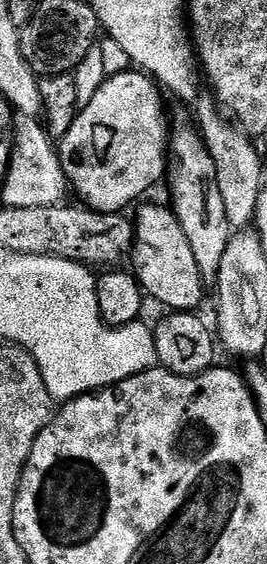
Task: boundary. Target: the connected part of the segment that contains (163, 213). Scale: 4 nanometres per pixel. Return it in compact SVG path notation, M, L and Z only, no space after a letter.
M146 206L139 212L134 222L134 244L132 273L139 286L147 295L150 294L170 312L194 312L202 302L202 277L192 256L192 248L184 237L184 228L180 228L173 209L162 206Z

